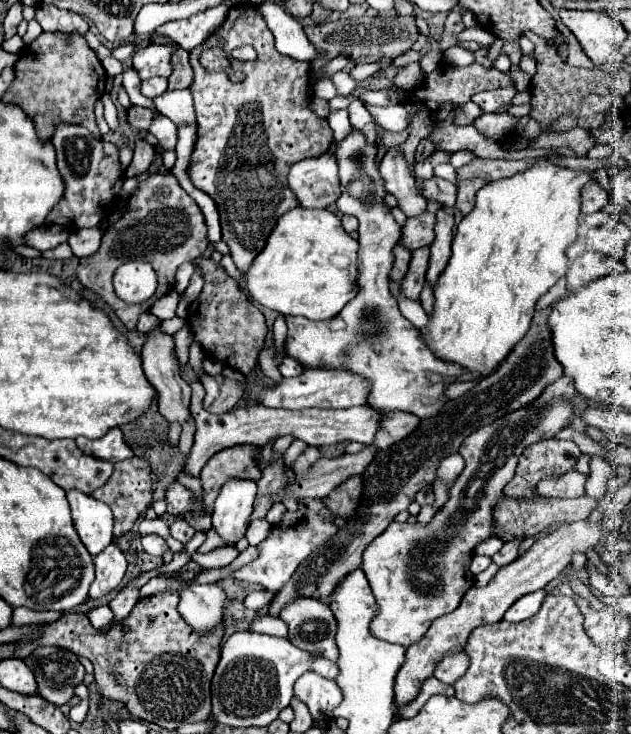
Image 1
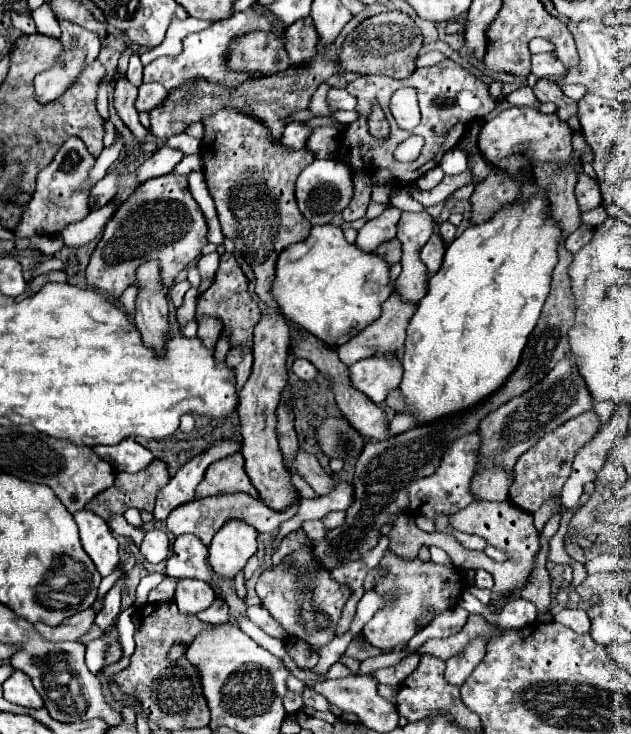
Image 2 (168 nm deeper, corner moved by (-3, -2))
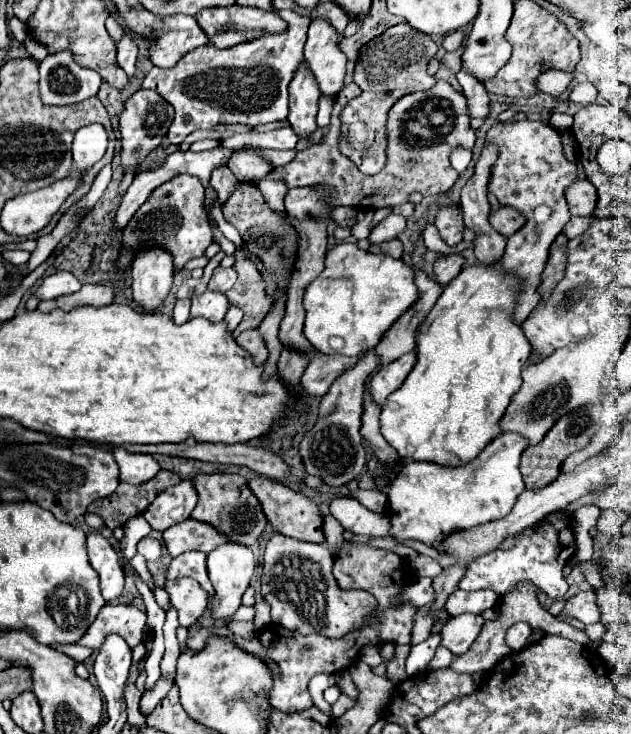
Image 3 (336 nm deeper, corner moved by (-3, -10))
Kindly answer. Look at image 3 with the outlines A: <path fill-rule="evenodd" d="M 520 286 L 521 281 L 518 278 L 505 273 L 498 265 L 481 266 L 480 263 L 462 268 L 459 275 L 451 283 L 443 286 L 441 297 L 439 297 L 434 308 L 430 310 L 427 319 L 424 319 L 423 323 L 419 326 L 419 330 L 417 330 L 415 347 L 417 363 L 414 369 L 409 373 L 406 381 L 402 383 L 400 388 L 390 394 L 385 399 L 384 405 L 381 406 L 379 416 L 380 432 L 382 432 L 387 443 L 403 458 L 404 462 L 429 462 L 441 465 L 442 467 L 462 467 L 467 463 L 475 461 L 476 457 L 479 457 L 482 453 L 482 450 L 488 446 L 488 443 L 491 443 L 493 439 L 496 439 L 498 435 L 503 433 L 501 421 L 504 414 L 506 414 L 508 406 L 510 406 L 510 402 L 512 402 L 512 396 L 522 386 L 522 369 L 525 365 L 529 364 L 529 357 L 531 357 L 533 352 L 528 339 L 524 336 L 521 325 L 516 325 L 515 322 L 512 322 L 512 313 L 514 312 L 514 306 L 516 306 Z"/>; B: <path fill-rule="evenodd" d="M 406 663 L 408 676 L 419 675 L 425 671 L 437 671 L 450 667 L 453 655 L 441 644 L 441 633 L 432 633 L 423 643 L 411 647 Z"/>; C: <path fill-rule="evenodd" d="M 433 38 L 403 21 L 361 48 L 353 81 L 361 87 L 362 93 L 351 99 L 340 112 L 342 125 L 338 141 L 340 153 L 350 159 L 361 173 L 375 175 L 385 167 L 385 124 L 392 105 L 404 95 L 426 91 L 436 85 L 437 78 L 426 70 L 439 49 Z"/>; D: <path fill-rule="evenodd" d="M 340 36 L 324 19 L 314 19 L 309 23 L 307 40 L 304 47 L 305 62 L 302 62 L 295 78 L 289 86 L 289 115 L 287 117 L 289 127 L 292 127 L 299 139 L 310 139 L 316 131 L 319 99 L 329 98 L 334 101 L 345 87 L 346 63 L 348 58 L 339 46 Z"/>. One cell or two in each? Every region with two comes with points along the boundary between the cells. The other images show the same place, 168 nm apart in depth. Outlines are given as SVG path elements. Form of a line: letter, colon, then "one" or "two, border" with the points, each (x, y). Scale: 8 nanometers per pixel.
A: one
B: two, border (440, 643), (425, 666), (426, 670)
C: one
D: two, border (305, 62), (308, 73), (315, 80), (322, 96)

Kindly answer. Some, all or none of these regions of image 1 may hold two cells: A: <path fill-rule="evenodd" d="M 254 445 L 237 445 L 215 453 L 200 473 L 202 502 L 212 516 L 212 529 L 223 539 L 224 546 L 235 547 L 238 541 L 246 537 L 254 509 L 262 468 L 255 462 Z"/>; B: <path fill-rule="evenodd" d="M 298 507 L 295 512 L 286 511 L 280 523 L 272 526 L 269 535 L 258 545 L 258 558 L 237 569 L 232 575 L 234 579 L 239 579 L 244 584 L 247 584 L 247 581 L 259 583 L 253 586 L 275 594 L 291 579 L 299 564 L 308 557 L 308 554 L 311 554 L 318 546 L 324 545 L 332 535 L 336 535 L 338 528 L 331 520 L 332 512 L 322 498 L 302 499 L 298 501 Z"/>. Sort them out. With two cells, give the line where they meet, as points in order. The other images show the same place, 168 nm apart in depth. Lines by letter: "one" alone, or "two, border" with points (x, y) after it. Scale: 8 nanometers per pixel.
A: two, border (255, 481), (231, 478), (217, 493), (211, 507), (211, 514)
B: one

